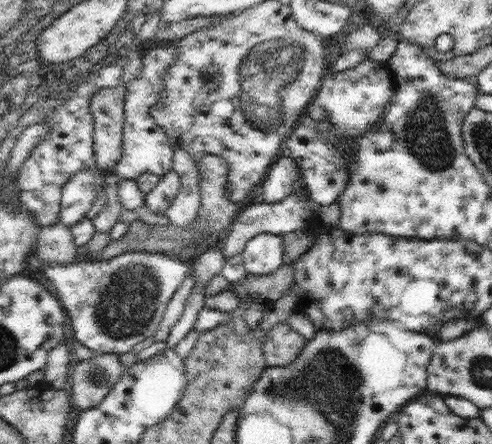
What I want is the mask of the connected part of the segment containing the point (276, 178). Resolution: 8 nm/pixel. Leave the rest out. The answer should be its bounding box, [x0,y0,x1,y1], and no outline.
[262,152,300,202]

